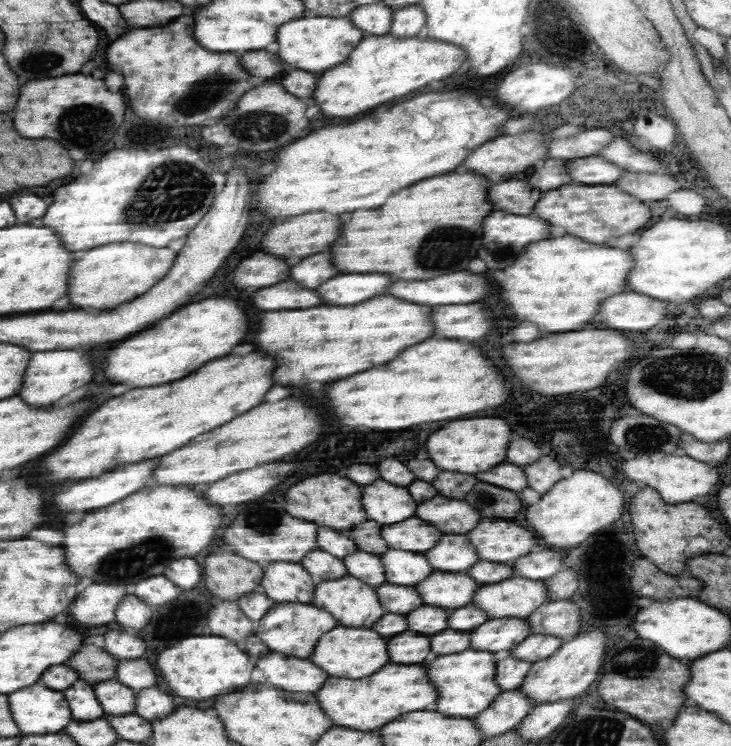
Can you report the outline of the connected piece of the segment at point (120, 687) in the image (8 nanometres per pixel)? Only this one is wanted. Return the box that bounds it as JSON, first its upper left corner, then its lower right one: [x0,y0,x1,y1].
[93,679,136,715]

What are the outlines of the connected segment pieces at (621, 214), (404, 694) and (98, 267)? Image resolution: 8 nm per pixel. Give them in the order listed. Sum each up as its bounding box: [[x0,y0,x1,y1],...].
[[536,184,650,244],[316,664,436,730],[68,242,177,310]]

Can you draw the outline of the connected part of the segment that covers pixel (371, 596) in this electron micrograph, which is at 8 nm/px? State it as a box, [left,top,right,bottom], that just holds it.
[312,576,384,628]

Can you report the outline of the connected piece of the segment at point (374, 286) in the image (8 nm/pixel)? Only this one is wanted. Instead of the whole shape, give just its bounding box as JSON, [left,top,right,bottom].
[318,274,392,306]

